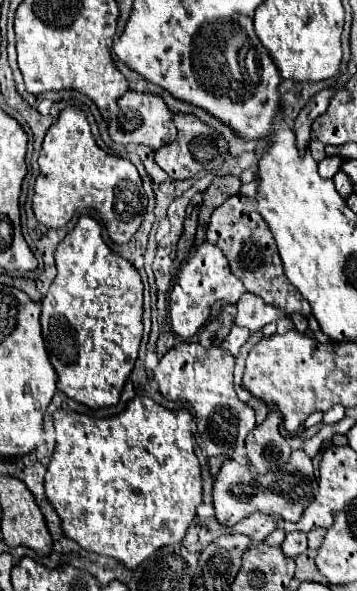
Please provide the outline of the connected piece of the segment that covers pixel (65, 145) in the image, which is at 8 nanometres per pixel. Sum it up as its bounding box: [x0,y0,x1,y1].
[33,107,147,245]

